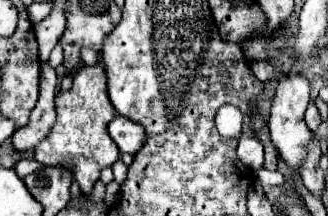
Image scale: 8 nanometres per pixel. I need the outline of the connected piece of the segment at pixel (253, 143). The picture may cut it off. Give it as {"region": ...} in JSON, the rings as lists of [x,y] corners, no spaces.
{"region":[[[241,136],[237,158],[251,170],[259,170],[263,166],[263,144],[255,136]]]}

